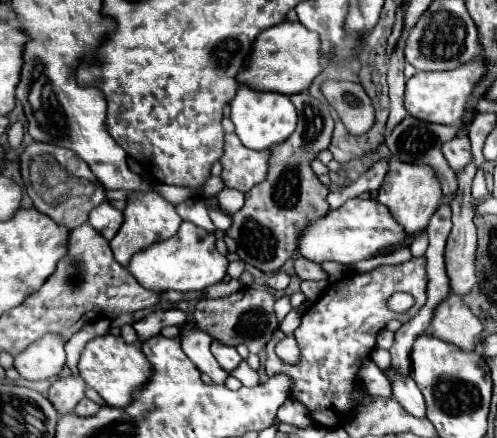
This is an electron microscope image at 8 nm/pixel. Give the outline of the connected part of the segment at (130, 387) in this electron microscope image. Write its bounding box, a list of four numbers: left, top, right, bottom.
[78,334,150,408]

